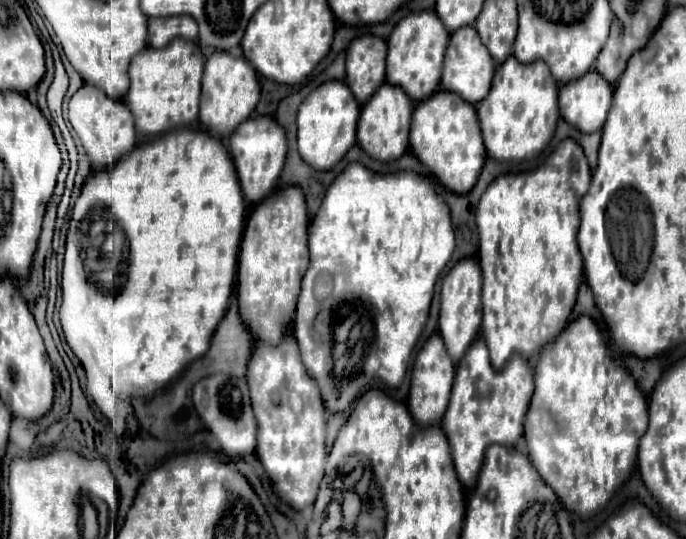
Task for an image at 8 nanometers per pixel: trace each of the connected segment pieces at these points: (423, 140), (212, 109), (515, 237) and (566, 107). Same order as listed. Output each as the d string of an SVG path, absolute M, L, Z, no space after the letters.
M438 91L426 103L418 103L410 127L410 149L446 189L468 193L476 185L486 157L476 107L450 95L450 91Z
M214 51L206 59L200 97L200 123L212 135L230 135L242 121L250 117L260 99L260 83L254 67L244 57L234 57L228 51Z
M564 141L550 159L534 171L518 175L496 177L480 197L476 211L476 225L480 235L478 261L482 265L482 301L484 321L482 335L490 349L490 361L496 369L502 369L510 355L518 353L524 359L536 355L546 343L550 343L568 323L576 293L582 283L582 255L576 243L576 209L582 195L588 191L592 171L584 151L574 151L574 141Z
M588 71L582 79L560 85L558 103L562 117L582 133L600 131L612 103L612 91L612 85L598 71Z

